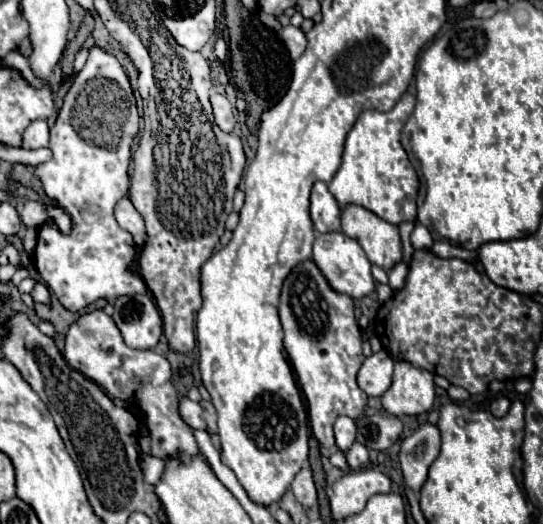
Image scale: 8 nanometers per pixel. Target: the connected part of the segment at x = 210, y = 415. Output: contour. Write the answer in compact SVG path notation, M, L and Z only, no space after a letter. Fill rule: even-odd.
M201 401L201 407L205 411L205 421L207 421L207 433L215 435L217 433L217 413L215 407L209 401Z

